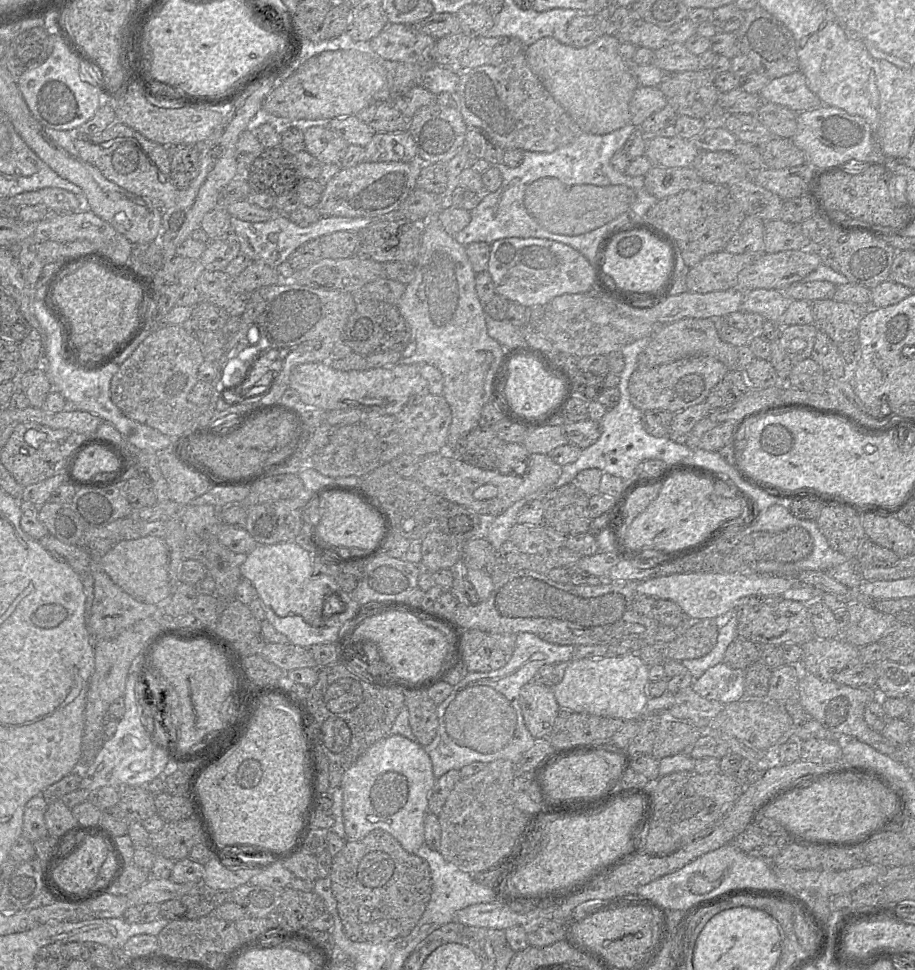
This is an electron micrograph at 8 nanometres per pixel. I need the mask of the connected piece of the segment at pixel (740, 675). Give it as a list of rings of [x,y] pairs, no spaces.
[[[721,662],[695,679],[692,688],[712,702],[737,702],[745,697],[745,670],[730,668]]]

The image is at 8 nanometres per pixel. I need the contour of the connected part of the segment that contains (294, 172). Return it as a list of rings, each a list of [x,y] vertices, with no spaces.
[[[281,146],[264,148],[249,167],[248,183],[251,192],[263,192],[273,196],[286,194],[290,191],[297,193],[297,187],[302,181],[299,170],[296,167],[295,154],[291,154]]]

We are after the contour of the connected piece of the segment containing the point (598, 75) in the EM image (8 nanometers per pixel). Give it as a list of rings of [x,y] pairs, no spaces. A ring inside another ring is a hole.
[[[602,35],[585,47],[564,45],[553,37],[543,37],[524,49],[531,71],[538,77],[554,100],[577,123],[580,130],[590,134],[609,134],[631,123],[630,101],[639,87],[633,74],[632,62],[626,62],[619,53],[618,36]]]

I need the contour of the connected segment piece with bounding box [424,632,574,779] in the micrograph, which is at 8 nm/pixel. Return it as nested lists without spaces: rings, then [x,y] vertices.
[[[521,632],[515,635],[515,649],[510,660],[501,668],[490,672],[468,672],[452,687],[450,695],[437,705],[438,728],[433,741],[424,746],[430,757],[435,778],[441,777],[449,770],[460,770],[473,762],[483,764],[496,760],[508,760],[516,764],[522,755],[534,744],[535,739],[524,724],[519,694],[521,688],[530,682],[537,671],[544,665],[556,665],[573,659],[574,646],[549,643],[538,636]]]

